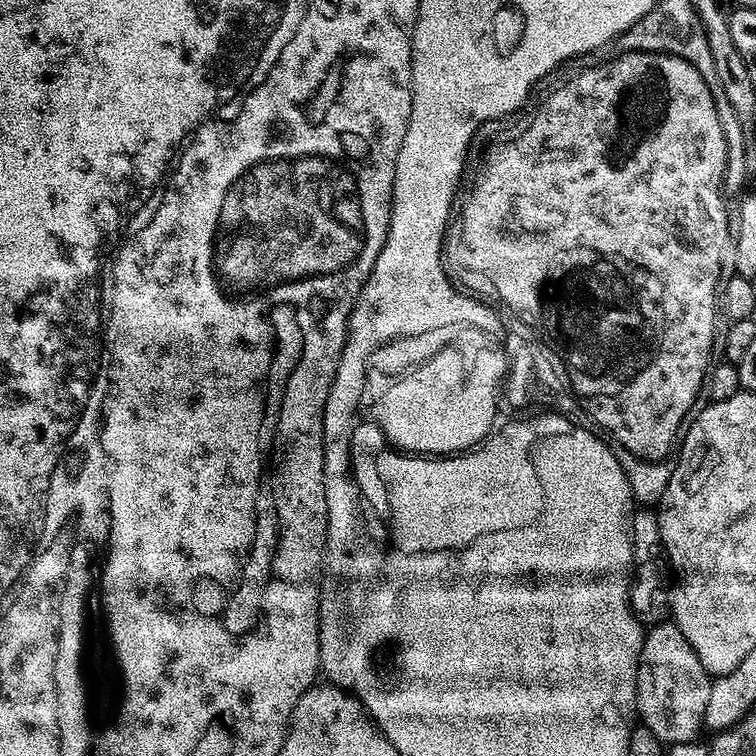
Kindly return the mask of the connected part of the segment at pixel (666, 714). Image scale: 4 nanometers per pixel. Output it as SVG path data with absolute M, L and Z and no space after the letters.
M656 622L651 625L644 633L644 645L640 651L640 665L636 671L636 711L643 727L654 730L654 734L665 745L673 744L690 744L697 739L696 736L702 732L704 728L704 719L706 718L706 706L710 703L710 692L712 690L713 677L708 675L706 669L702 666L702 662L698 662L698 654L694 654L694 646L690 646L690 642L686 642L686 634L682 634L682 630L674 622Z

